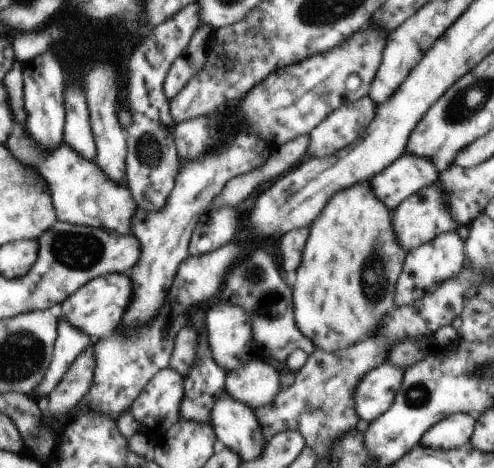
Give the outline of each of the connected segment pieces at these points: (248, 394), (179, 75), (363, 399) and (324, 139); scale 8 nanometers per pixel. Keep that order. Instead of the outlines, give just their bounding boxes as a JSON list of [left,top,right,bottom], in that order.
[[225,356,281,412],[163,24,212,100],[355,364,403,423],[308,96,377,158]]

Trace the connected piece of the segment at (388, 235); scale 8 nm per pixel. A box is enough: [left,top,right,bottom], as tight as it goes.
[294,184,407,352]

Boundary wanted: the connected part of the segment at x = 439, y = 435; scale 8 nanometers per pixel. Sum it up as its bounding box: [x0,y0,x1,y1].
[419,413,476,450]

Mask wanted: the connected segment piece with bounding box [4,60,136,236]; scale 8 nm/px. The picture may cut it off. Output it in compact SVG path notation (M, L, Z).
M16 60L12 72L8 72L8 96L12 96L12 112L16 112L16 128L12 128L12 140L8 140L6 148L12 148L12 154L20 160L22 152L28 152L28 164L48 176L48 184L52 184L52 194L56 194L55 212L58 221L66 221L73 225L84 225L102 229L116 235L132 234L132 216L136 212L136 204L131 192L124 186L109 180L97 164L86 162L80 158L68 144L60 144L54 150L38 148L36 140L32 140L24 130L24 100L22 100L22 66Z

